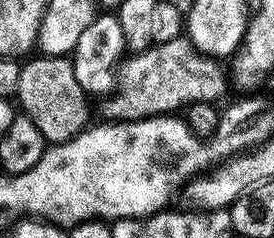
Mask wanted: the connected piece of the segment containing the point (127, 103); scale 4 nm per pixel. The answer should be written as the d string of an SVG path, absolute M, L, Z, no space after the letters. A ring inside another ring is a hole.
M182 35L171 39L171 43L159 43L150 45L141 53L133 53L126 56L119 67L119 84L100 103L101 117L106 121L138 121L148 117L159 117L162 115L173 115L186 105L194 105L200 101L220 102L220 97L228 89L231 89L231 77L220 60L208 57L200 53L188 36Z

